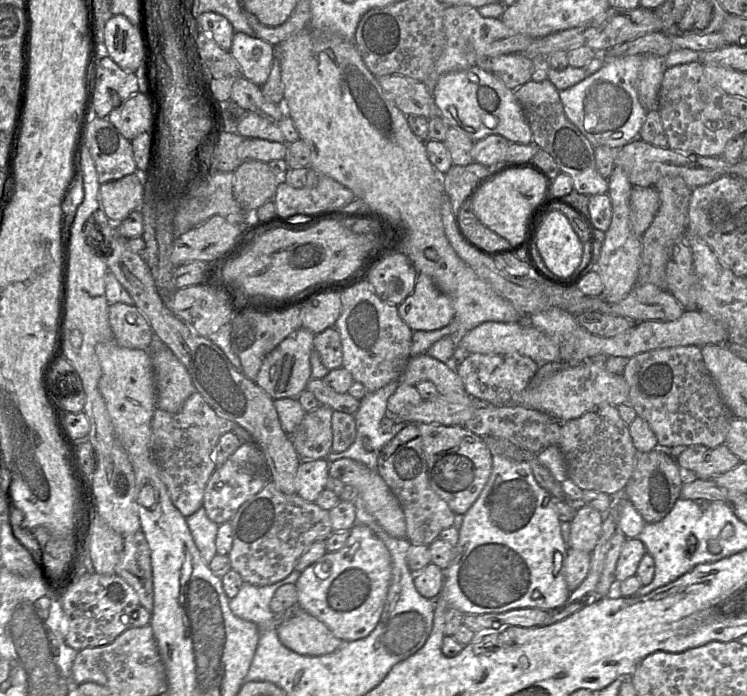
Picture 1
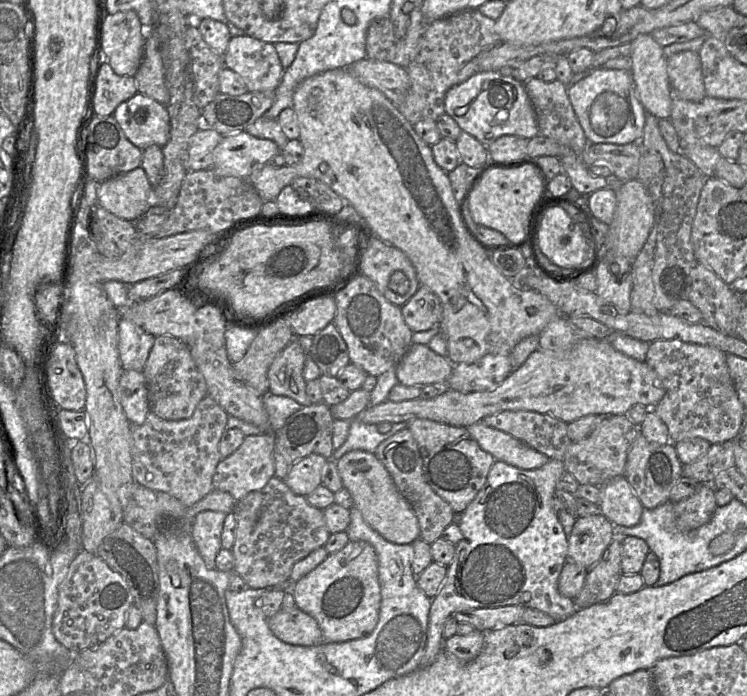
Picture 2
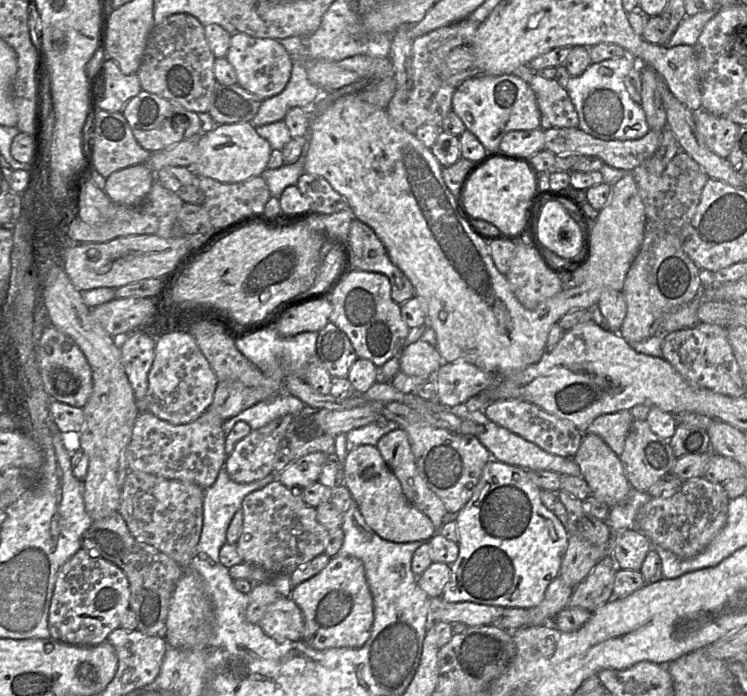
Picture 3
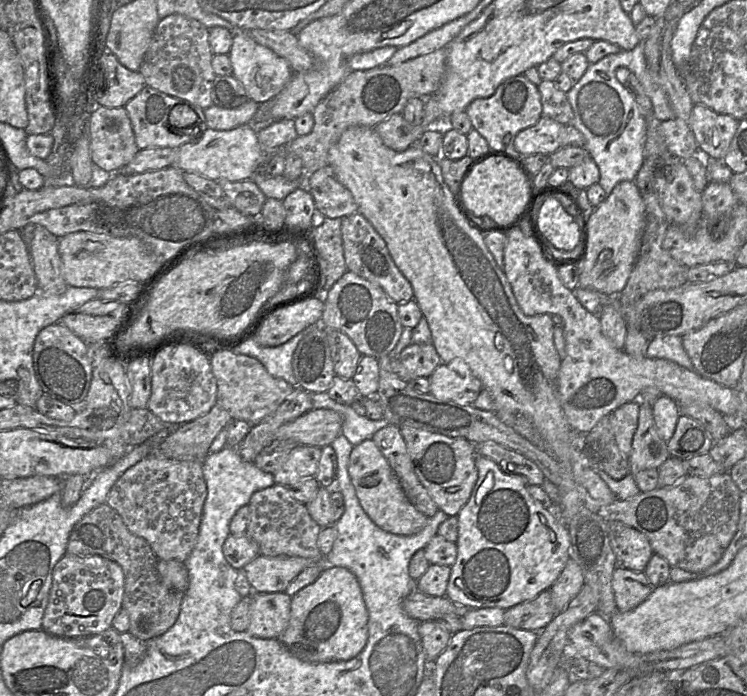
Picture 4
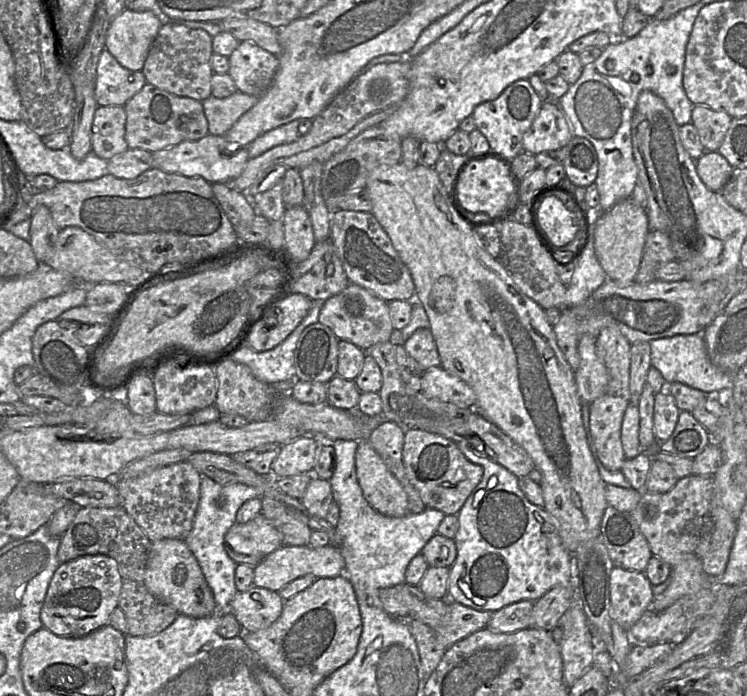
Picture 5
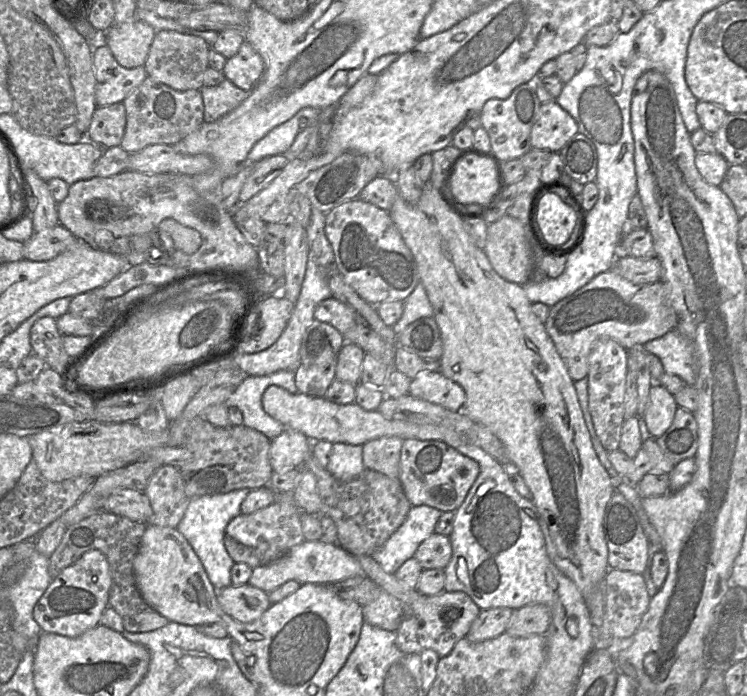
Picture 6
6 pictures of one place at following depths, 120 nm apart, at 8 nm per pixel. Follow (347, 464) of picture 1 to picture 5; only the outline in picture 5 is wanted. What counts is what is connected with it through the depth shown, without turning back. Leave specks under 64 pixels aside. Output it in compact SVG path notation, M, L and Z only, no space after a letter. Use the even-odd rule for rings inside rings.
M368 440L358 441L356 474L367 502L380 514L403 517L410 513L406 492Z

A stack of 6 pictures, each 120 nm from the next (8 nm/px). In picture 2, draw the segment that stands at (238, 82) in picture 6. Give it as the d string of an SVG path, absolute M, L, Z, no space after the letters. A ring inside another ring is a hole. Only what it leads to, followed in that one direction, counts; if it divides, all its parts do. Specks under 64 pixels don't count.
M248 35L231 38L223 62L240 75L249 92L275 90L285 71L274 44Z

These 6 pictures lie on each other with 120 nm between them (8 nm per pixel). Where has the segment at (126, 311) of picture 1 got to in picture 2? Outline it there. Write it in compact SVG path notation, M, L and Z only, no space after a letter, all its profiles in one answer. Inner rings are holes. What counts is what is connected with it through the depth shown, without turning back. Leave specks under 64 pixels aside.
M119 321L118 351L123 370L142 371L155 337L132 321Z

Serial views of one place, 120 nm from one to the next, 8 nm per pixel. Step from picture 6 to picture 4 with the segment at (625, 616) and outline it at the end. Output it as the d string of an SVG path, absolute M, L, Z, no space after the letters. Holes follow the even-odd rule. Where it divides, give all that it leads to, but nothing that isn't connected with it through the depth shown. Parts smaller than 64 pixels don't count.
M617 566L612 576L612 588L618 611L626 612L645 601L654 589L645 573Z

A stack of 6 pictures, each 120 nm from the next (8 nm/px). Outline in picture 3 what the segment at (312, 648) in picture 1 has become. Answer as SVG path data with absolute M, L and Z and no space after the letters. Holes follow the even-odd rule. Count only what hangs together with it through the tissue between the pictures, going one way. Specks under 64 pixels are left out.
M279 596L258 623L264 633L277 641L302 641L304 617L291 597Z

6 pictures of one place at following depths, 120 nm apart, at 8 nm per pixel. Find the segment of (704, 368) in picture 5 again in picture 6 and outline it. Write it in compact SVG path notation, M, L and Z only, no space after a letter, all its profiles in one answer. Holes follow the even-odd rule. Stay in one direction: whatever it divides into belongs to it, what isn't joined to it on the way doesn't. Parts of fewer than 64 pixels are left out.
M676 329L644 344L645 350L657 356L664 372L682 379L687 386L696 382L694 347L690 340Z

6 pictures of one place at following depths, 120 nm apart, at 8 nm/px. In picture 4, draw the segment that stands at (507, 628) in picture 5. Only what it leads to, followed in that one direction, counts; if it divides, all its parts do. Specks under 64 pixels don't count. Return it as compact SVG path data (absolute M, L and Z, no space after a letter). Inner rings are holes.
M548 589L530 601L507 609L504 614L504 625L539 633L555 616L556 611Z

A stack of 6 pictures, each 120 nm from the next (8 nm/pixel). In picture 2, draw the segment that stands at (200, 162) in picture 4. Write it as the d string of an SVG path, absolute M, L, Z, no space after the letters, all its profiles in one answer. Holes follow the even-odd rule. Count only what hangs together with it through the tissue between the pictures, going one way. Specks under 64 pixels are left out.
M241 131L223 136L213 151L213 166L208 170L219 176L248 178L278 153L281 150L274 141Z

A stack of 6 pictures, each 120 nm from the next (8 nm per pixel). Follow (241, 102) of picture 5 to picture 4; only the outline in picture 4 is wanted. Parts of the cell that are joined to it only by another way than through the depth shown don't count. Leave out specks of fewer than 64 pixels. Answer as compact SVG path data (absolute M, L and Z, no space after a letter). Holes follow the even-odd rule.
M250 99L235 109L225 109L212 104L204 110L207 127L226 131L244 124L251 124L259 105Z

